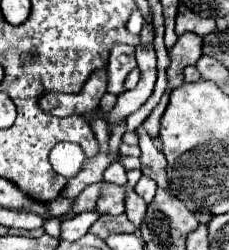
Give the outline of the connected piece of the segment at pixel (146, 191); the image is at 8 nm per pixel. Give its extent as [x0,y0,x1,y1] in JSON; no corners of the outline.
[135,176,157,204]

